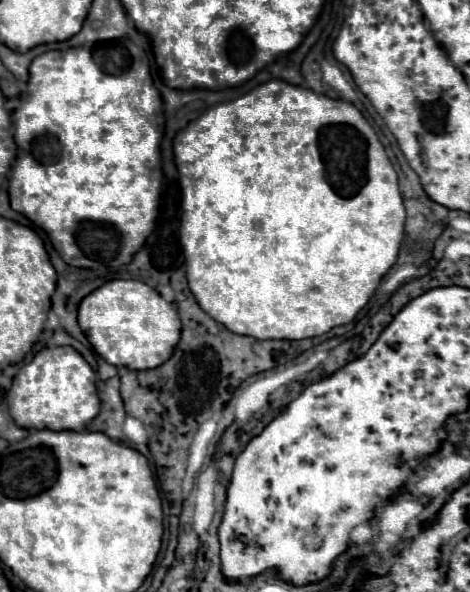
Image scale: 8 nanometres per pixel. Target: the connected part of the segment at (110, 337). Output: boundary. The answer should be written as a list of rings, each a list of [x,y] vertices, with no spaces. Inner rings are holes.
[[[113,279],[89,293],[79,305],[79,325],[107,363],[127,369],[159,367],[171,357],[181,333],[177,309],[153,287],[135,279]]]

